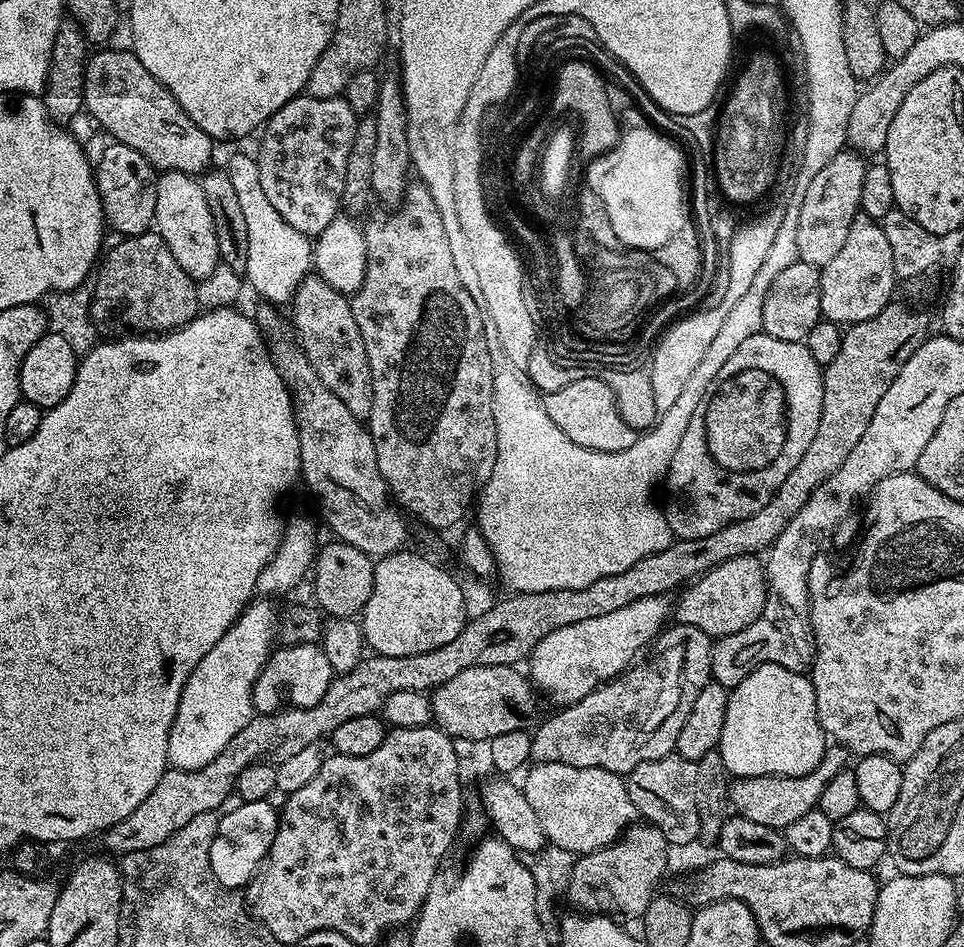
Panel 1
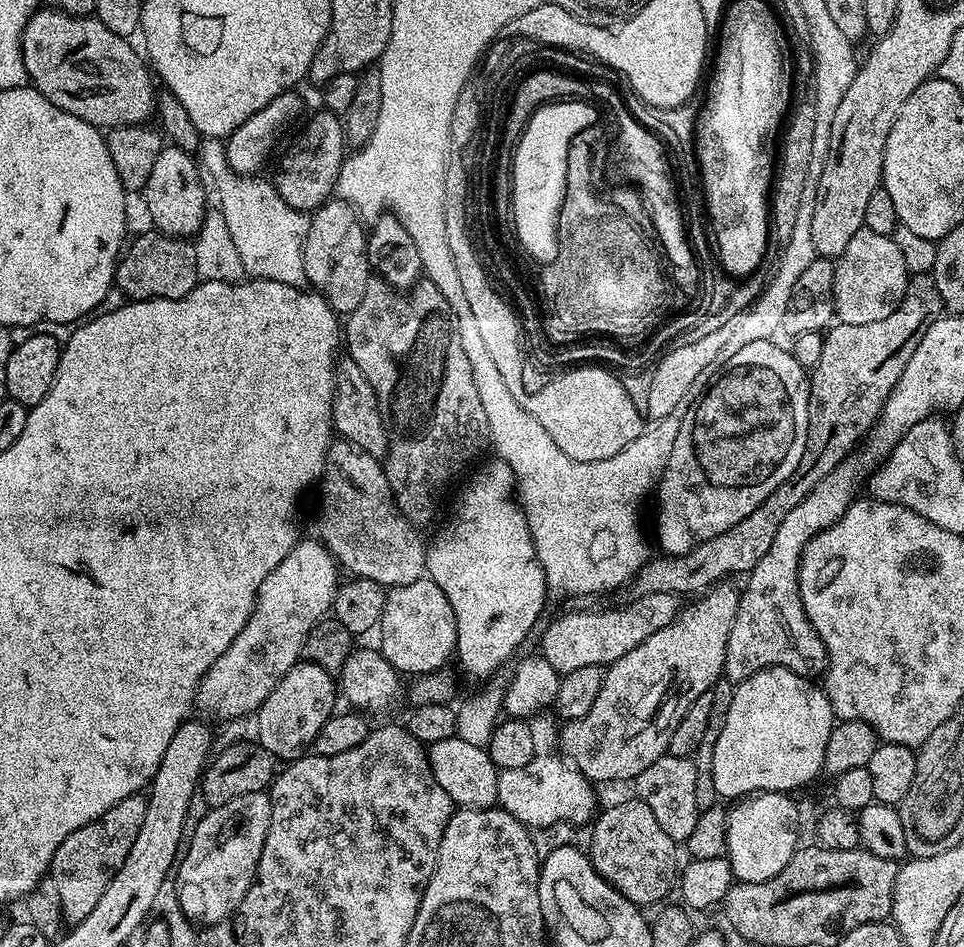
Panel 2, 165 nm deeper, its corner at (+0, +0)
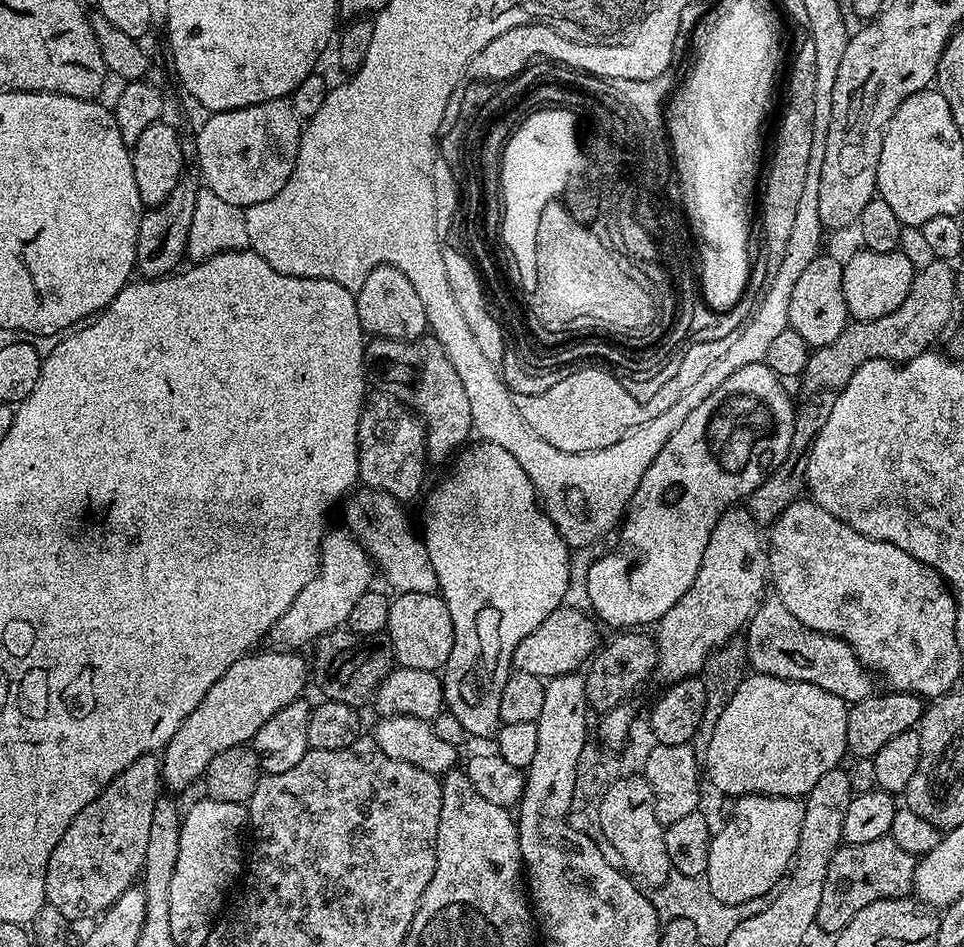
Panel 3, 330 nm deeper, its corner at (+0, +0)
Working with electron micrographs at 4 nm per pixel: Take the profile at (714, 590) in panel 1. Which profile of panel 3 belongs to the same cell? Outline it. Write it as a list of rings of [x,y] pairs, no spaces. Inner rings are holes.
[[[568,607],[555,608],[541,622],[538,630],[530,630],[530,634],[526,634],[526,638],[522,638],[522,642],[518,642],[518,650],[514,650],[512,659],[515,671],[541,678],[551,678],[565,676],[567,672],[576,672],[580,663],[583,665],[585,662],[591,661],[601,643],[600,636],[596,633],[597,621],[587,611],[585,611],[586,613],[579,612],[576,608]]]

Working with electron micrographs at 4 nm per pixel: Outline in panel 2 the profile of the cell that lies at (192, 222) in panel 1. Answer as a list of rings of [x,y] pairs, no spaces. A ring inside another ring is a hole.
[[[173,146],[163,148],[158,158],[154,158],[150,178],[146,178],[146,186],[142,189],[144,204],[148,207],[148,216],[156,223],[153,224],[155,231],[177,238],[195,237],[196,231],[204,221],[206,211],[203,183],[205,184],[205,181],[202,179],[201,169],[193,154]]]

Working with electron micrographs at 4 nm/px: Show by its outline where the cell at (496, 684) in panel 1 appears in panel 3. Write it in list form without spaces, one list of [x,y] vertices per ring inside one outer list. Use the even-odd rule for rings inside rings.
[[[624,630],[608,645],[605,643],[593,655],[587,665],[588,672],[583,673],[584,689],[588,699],[589,709],[593,713],[603,714],[612,708],[621,707],[627,696],[632,696],[648,679],[653,679],[656,670],[656,641],[644,630]],[[605,647],[605,648],[604,648]],[[604,648],[604,649],[603,649]]]

